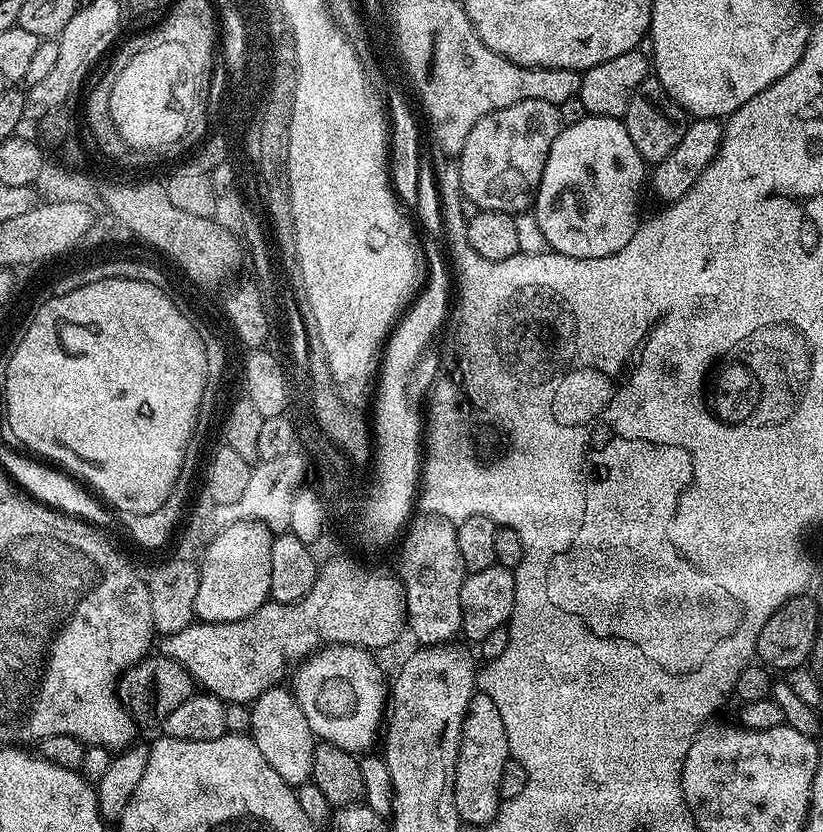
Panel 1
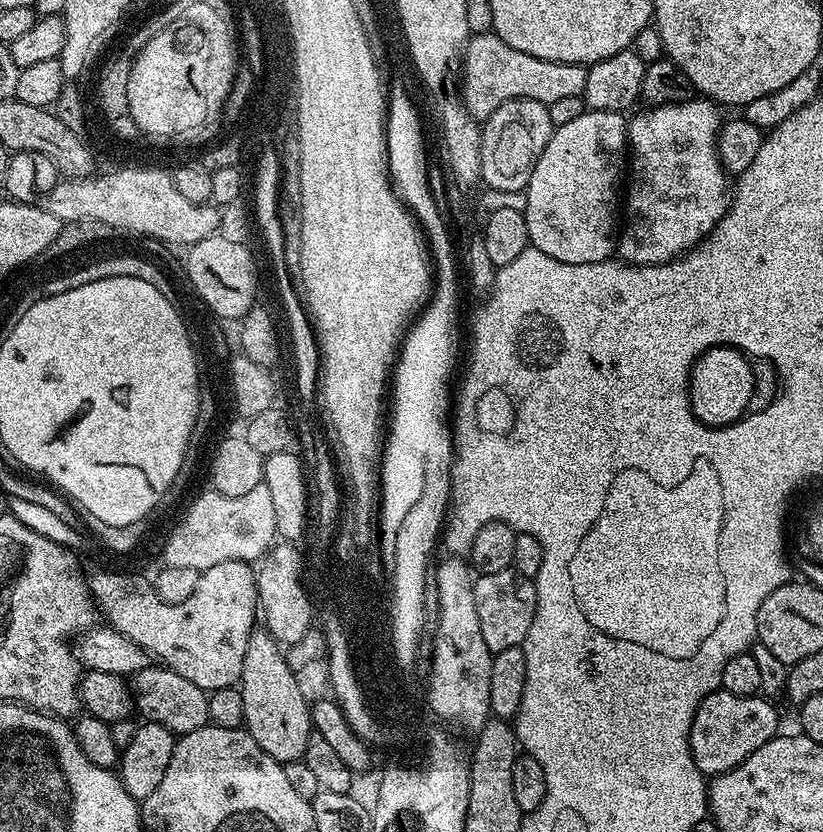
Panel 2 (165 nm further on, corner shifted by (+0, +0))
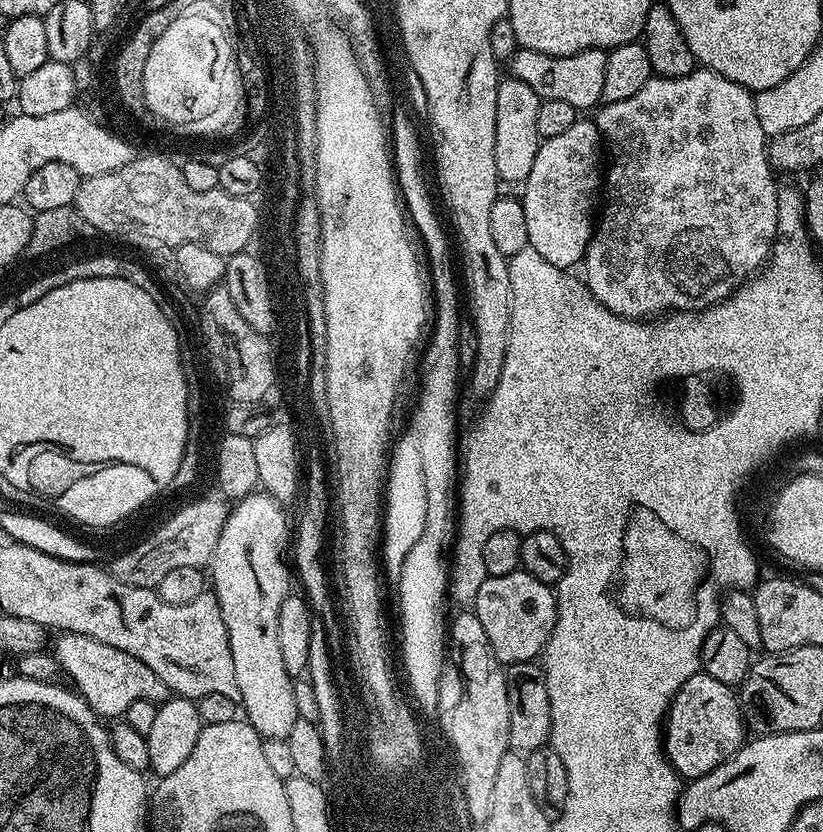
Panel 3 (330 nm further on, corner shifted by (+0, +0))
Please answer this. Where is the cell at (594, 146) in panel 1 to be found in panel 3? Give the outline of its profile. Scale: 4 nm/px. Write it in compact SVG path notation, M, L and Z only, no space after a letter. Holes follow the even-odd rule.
M578 118L570 130L541 143L534 167L523 181L528 247L538 250L550 266L575 269L592 241L594 213L602 192L600 152L602 156L602 137L595 123L591 119Z

